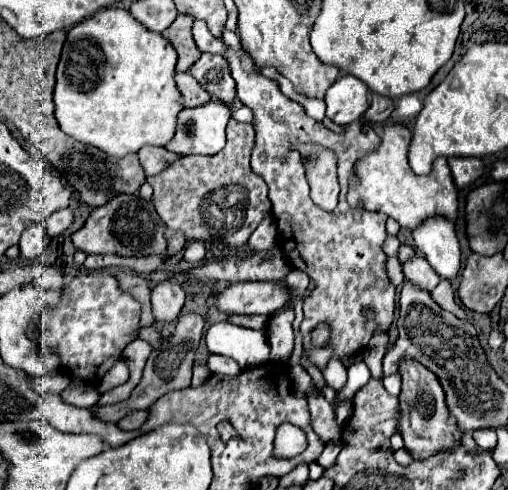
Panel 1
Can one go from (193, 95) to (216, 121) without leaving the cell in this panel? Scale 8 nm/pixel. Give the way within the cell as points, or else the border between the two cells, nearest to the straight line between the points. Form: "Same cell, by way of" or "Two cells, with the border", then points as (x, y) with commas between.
Two cells, with the border (183, 108), (200, 107), (200, 105), (206, 104), (208, 103), (208, 101), (211, 101), (212, 99)

